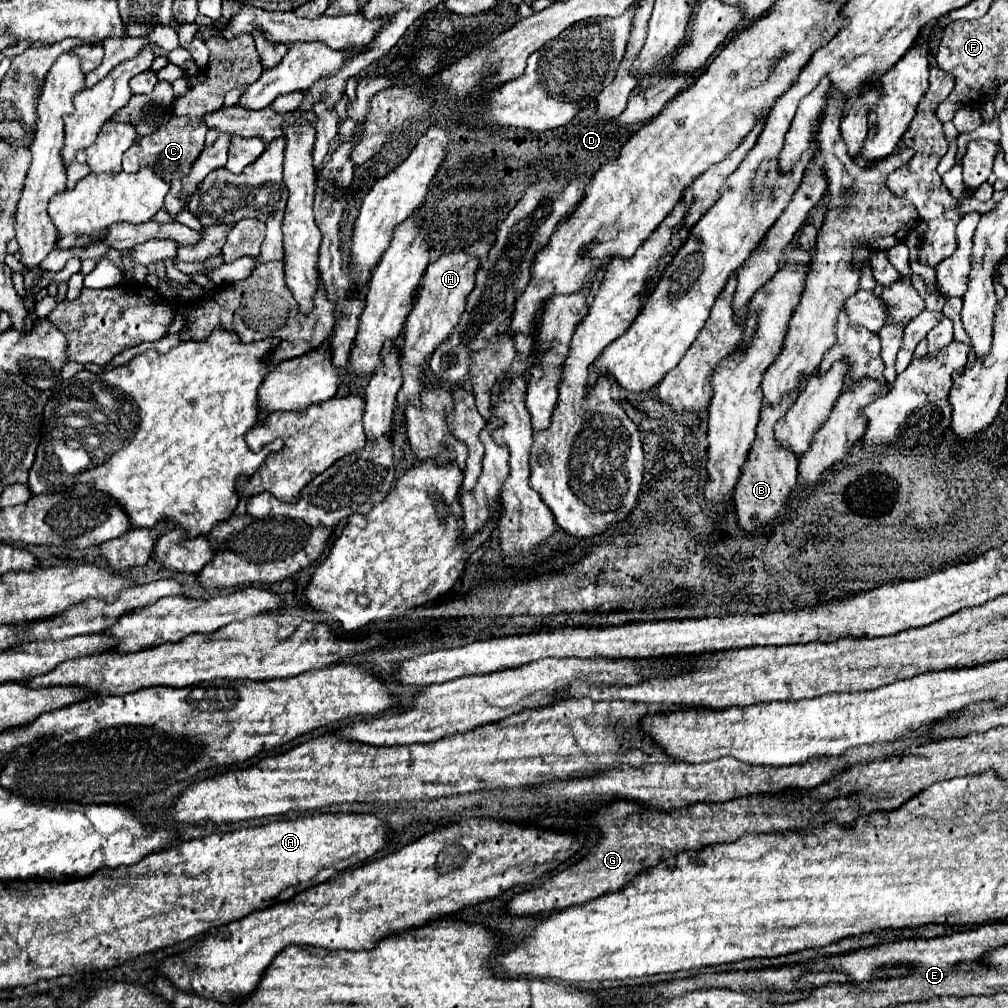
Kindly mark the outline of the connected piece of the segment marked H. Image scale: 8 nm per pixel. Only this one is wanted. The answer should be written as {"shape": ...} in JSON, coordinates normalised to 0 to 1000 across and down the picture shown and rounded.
{"shape":[[[447,248],[438,252],[432,260],[424,264],[424,270],[418,278],[414,300],[402,319],[402,335],[398,345],[398,369],[400,369],[400,385],[394,391],[394,399],[398,403],[402,401],[412,401],[418,403],[416,399],[416,389],[418,389],[418,377],[420,377],[420,361],[432,345],[441,339],[447,329],[451,327],[459,308],[461,308],[461,296],[471,284],[471,270],[475,266],[475,256],[469,252],[463,252],[461,248]]]}

